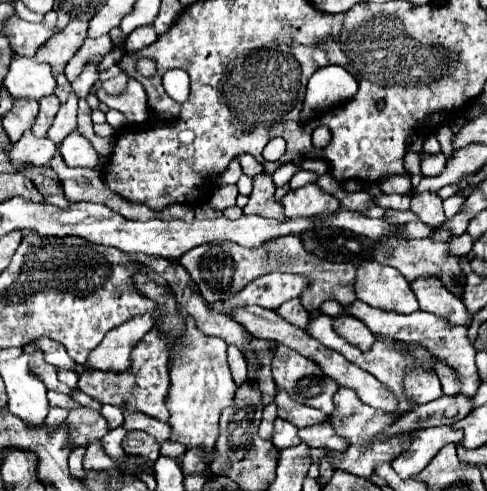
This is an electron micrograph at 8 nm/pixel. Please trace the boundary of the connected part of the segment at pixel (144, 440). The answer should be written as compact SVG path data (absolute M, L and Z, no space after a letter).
M129 431L121 441L121 447L125 449L127 455L143 457L149 463L155 463L155 459L159 457L159 443L143 431Z

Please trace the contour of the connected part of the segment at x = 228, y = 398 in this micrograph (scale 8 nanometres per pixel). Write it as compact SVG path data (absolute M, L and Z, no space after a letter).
M191 317L185 319L185 331L181 335L181 347L177 349L177 341L169 359L169 377L171 377L171 387L167 393L167 409L169 409L169 425L173 429L171 439L175 443L189 447L207 447L207 463L211 463L213 453L215 453L215 439L219 437L219 415L223 411L223 407L229 407L235 399L235 381L231 377L229 371L229 363L227 363L227 347L221 347L225 343L221 343L219 339L207 339L207 335L203 335L197 327L195 321Z

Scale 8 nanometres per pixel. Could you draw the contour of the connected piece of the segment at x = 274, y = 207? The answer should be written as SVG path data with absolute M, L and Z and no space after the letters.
M257 175L253 177L253 193L249 195L249 203L243 209L243 215L261 215L271 219L285 219L281 203L275 199L275 183L271 175Z

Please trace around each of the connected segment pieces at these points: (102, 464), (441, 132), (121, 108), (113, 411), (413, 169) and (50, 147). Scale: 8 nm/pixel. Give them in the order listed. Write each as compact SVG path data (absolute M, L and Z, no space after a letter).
M95 441L95 443L91 443L91 445L87 447L83 465L85 465L85 469L95 469L95 471L103 471L103 469L119 469L119 467L115 465L115 461L113 461L111 457L105 455L105 451L103 451L103 447L101 447L99 441Z
M441 125L437 131L435 131L435 137L437 137L437 141L441 143L441 151L443 151L443 155L445 157L451 157L451 153L453 153L453 147L451 147L451 143L453 143L453 129L449 127L449 125Z
M129 79L125 93L119 95L105 95L103 89L97 89L97 97L101 103L105 103L109 109L115 109L127 117L129 125L141 125L149 119L149 109L147 109L147 99L145 91L139 81Z
M103 405L101 415L105 417L105 421L109 421L109 429L115 429L115 427L119 427L119 425L123 423L123 413L121 413L121 409L117 409L117 407L113 407L113 405Z
M407 151L403 163L405 163L405 171L407 171L407 173L421 173L421 159L419 159L419 153Z
M27 131L15 145L9 147L7 153L9 153L11 163L15 163L15 165L41 167L51 161L55 151L57 151L57 147L51 139L47 139L47 137L39 139L31 131Z

